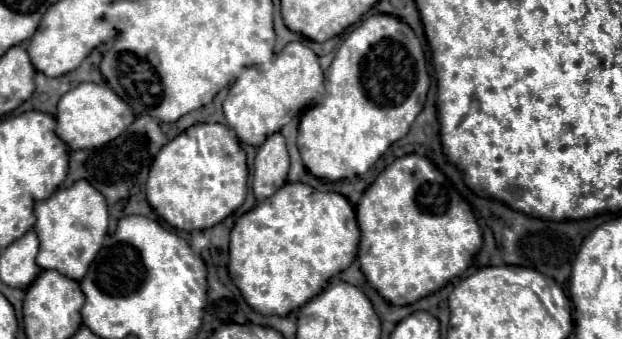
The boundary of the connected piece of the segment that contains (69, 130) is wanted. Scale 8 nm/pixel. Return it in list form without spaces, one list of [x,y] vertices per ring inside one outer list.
[[[82,82],[60,98],[56,112],[56,134],[70,146],[70,150],[100,148],[110,140],[118,138],[134,120],[134,110],[124,104],[124,100],[120,100],[120,96],[116,96],[116,92],[108,88],[108,84]]]

